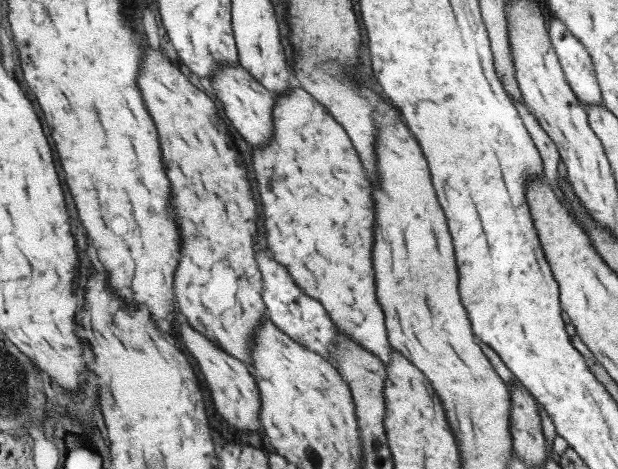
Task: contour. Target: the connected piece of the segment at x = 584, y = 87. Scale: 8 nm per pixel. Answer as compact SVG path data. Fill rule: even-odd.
M555 16L549 20L548 35L565 80L579 103L602 106L594 68L585 47Z

